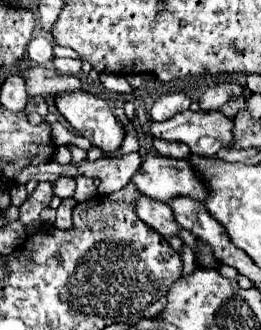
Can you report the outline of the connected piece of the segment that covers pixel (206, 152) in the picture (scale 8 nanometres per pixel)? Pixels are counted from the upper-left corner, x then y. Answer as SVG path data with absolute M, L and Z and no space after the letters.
M185 110L173 116L173 120L153 122L151 132L155 138L185 142L199 156L213 156L233 144L233 120L221 112Z

